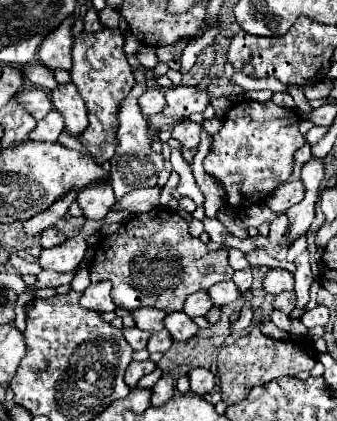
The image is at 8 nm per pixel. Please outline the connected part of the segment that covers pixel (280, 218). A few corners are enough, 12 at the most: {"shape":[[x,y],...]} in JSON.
{"shape":[[276,214],[268,239],[280,245],[288,228],[288,218]]}

